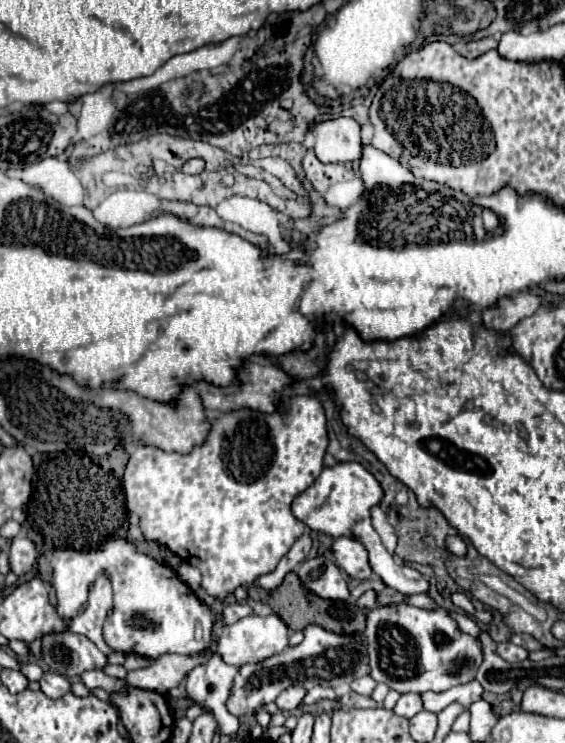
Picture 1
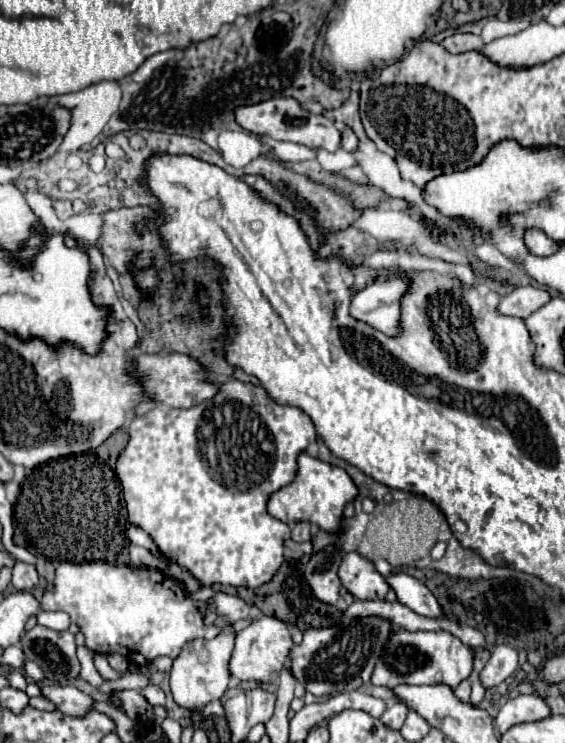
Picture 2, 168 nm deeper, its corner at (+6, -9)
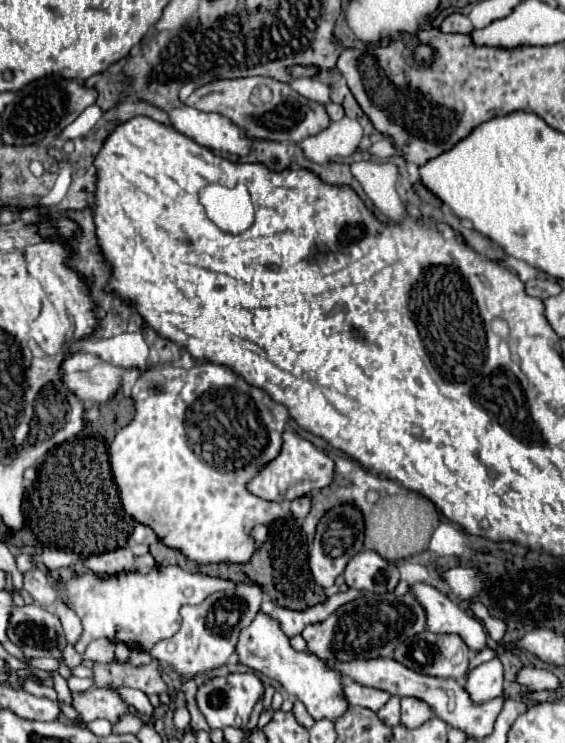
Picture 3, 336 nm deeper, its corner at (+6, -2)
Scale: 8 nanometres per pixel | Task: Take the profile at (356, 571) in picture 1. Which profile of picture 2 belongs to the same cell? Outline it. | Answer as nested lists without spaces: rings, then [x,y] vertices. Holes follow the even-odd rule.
[[[348,552],[342,558],[338,576],[346,590],[360,600],[382,600],[390,590],[384,576],[376,572],[374,564],[362,558],[358,552]]]

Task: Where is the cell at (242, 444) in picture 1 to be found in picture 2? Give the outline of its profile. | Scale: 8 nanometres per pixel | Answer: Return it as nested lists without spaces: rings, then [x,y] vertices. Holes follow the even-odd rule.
[[[230,380],[224,382],[220,386],[220,392],[196,406],[196,408],[188,408],[188,410],[180,410],[180,408],[168,408],[168,406],[154,406],[144,414],[136,414],[132,418],[132,422],[128,424],[128,446],[126,450],[120,454],[118,462],[116,462],[116,478],[124,490],[124,502],[126,502],[126,512],[128,512],[128,520],[136,526],[140,526],[146,534],[150,534],[150,538],[156,542],[160,554],[164,558],[168,558],[170,562],[176,562],[180,566],[184,566],[202,586],[214,586],[214,584],[224,584],[224,586],[242,586],[242,588],[258,588],[266,582],[270,582],[274,578],[274,574],[278,572],[278,568],[284,562],[284,542],[290,538],[290,526],[272,518],[266,510],[268,506],[268,498],[278,492],[280,488],[288,486],[290,482],[294,482],[296,474],[298,474],[298,456],[302,452],[306,452],[306,448],[316,442],[318,434],[314,428],[314,422],[310,420],[310,416],[306,412],[302,412],[300,408],[288,406],[288,404],[278,404],[274,402],[268,392],[260,386],[254,384],[244,384],[240,380]]]

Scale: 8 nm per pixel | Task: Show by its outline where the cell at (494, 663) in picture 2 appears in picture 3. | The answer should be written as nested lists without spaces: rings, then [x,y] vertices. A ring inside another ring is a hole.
[[[490,659],[466,675],[464,689],[474,703],[486,703],[502,695],[502,681],[502,663],[498,659]]]

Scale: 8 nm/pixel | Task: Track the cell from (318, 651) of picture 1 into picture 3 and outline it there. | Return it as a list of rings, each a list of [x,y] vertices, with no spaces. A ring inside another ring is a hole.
[[[362,593],[358,599],[342,605],[338,615],[332,613],[326,621],[308,625],[302,637],[308,641],[308,651],[330,665],[332,657],[342,661],[352,657],[390,657],[400,643],[422,631],[426,631],[426,611],[414,593],[402,597],[394,593]]]

